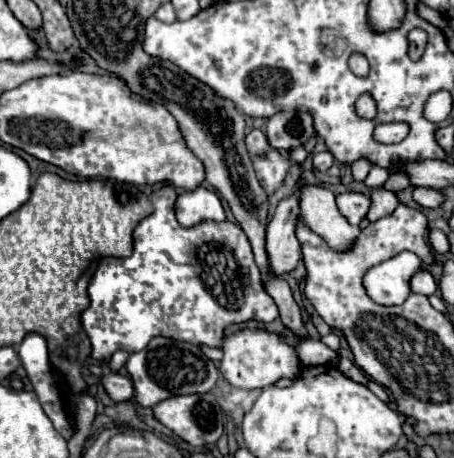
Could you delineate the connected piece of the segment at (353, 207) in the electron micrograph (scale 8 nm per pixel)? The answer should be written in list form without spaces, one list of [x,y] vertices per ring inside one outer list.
[[[342,193],[336,197],[340,213],[348,219],[350,225],[358,225],[368,209],[370,209],[370,195],[366,193]]]

